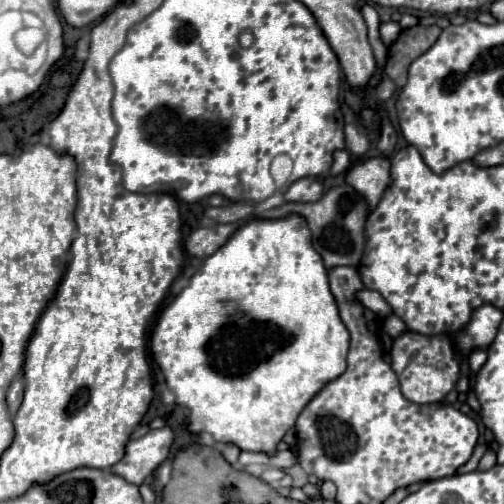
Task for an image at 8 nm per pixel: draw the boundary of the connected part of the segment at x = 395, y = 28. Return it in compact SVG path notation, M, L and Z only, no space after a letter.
M395 21L383 23L383 25L381 25L381 39L383 39L383 43L389 45L391 41L395 41L395 37L399 35L399 31L401 31L399 23L395 23Z

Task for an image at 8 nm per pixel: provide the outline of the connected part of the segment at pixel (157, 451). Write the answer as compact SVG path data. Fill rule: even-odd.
M161 418L149 423L153 431L141 439L129 441L125 457L113 465L111 471L135 485L141 485L149 475L153 475L153 471L169 457L169 447L173 443L173 431L171 427L163 427L165 425ZM161 427L163 429L158 429Z

